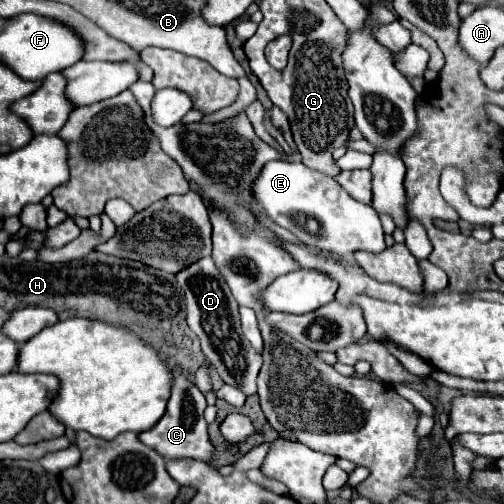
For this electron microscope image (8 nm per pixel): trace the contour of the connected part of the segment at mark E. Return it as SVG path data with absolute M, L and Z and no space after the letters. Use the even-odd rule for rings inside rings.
M270 161L252 183L252 197L274 223L294 233L304 245L338 255L350 255L358 249L372 253L386 249L378 213L370 205L352 199L332 177L308 169L304 163Z

